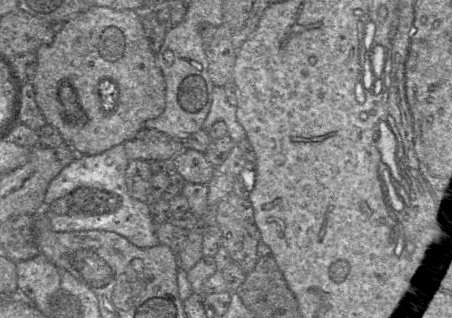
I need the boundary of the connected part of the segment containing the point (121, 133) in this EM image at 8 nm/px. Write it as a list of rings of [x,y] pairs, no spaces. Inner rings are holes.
[[[92,6],[85,12],[73,16],[64,22],[62,29],[55,33],[53,41],[48,45],[40,46],[35,54],[37,66],[35,75],[31,81],[34,86],[35,101],[41,110],[46,123],[58,130],[64,143],[69,145],[77,155],[96,155],[116,145],[124,144],[144,128],[144,124],[147,120],[158,117],[165,109],[165,80],[162,71],[156,62],[156,53],[151,50],[145,35],[140,12],[134,10],[115,10],[112,7]],[[79,108],[83,108],[88,115],[88,122],[83,127],[77,127],[74,123],[74,112]]]

